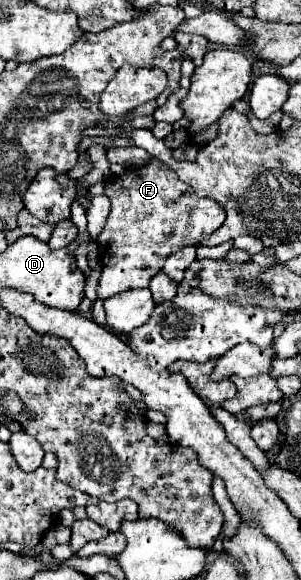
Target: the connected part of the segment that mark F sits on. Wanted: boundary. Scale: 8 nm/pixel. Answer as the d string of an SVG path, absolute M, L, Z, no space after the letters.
M155 159L145 167L127 171L123 177L107 183L105 193L111 199L111 215L97 237L103 259L103 271L97 285L99 299L109 299L125 289L149 287L151 277L163 267L167 255L185 245L203 243L203 239L225 221L225 211L219 203L207 197L193 197L191 187L183 183L175 171Z

